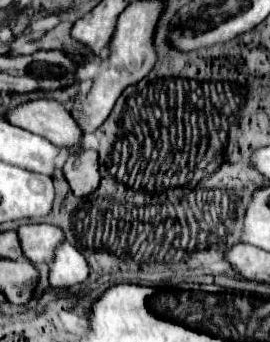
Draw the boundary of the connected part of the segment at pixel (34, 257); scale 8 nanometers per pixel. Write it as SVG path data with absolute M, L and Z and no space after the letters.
M24 224L16 232L30 262L50 262L54 246L64 240L62 230L52 224Z

